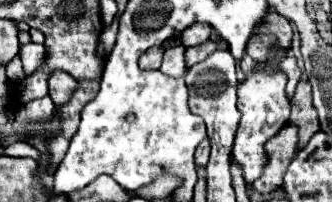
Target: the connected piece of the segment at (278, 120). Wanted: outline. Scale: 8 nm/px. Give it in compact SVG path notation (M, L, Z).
M253 70L247 74L243 82L239 82L241 120L235 134L233 158L237 164L241 164L243 176L249 184L261 176L263 166L267 164L267 156L263 150L265 142L289 122L289 98L285 94L285 86L287 86L287 78L283 70L275 70L269 74L267 70Z

